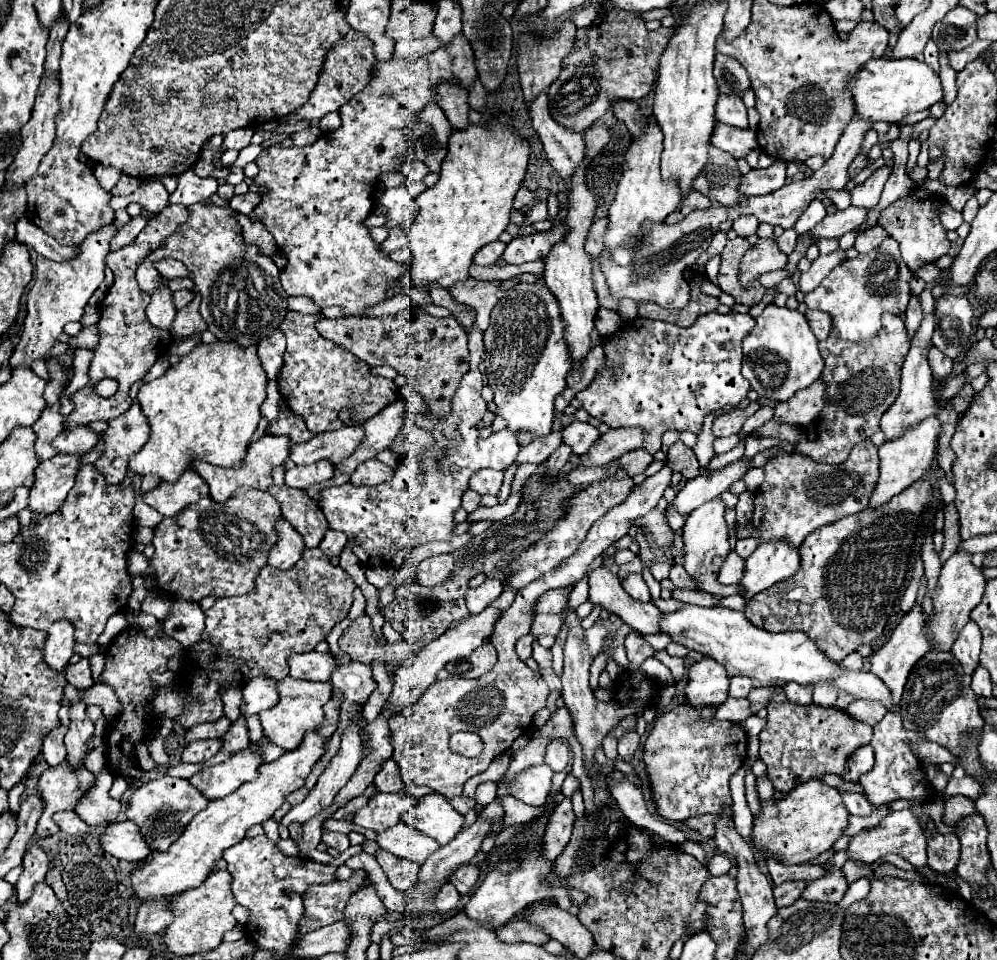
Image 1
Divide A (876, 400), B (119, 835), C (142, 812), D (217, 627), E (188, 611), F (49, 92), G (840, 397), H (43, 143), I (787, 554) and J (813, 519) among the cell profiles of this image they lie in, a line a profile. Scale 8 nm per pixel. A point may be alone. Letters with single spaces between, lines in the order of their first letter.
A G
B
C
D
E
F H
I
J

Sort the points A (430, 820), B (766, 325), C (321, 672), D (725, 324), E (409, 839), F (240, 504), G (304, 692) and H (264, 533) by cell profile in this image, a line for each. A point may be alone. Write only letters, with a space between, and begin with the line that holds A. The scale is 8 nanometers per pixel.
A
B
C
D
E
F H
G

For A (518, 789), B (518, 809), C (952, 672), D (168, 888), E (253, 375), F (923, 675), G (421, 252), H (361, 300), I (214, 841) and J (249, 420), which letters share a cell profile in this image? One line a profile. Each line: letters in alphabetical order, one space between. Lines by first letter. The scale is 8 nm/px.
A
B
C F
D I
E J
G
H

